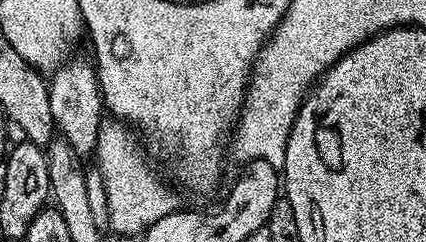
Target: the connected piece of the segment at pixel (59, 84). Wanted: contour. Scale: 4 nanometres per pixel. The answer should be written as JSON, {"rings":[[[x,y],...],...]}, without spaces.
{"rings":[[[76,56],[69,58],[53,70],[49,80],[50,109],[54,115],[57,130],[63,140],[70,143],[81,157],[91,156],[97,147],[97,139],[104,121],[103,97],[96,68],[88,60]]]}

